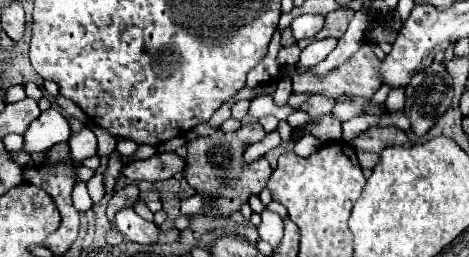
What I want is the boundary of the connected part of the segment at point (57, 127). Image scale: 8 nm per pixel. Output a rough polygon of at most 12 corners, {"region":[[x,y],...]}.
{"region":[[47,109],[25,133],[25,151],[45,151],[67,141],[65,115]]}

